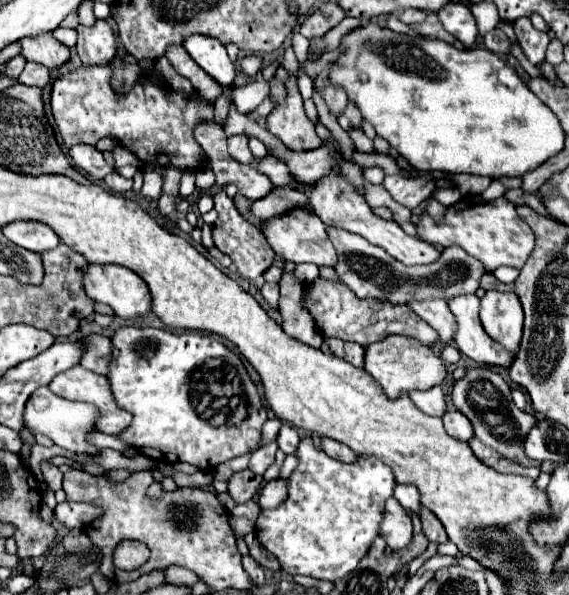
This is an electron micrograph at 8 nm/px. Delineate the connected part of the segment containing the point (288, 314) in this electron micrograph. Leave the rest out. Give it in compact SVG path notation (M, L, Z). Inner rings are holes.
M284 277L280 281L280 315L282 315L282 329L298 339L304 341L310 347L320 349L320 345L324 343L322 333L318 331L316 323L312 321L312 315L308 313L308 309L300 303L304 293L304 285L300 281L296 281L294 277Z

